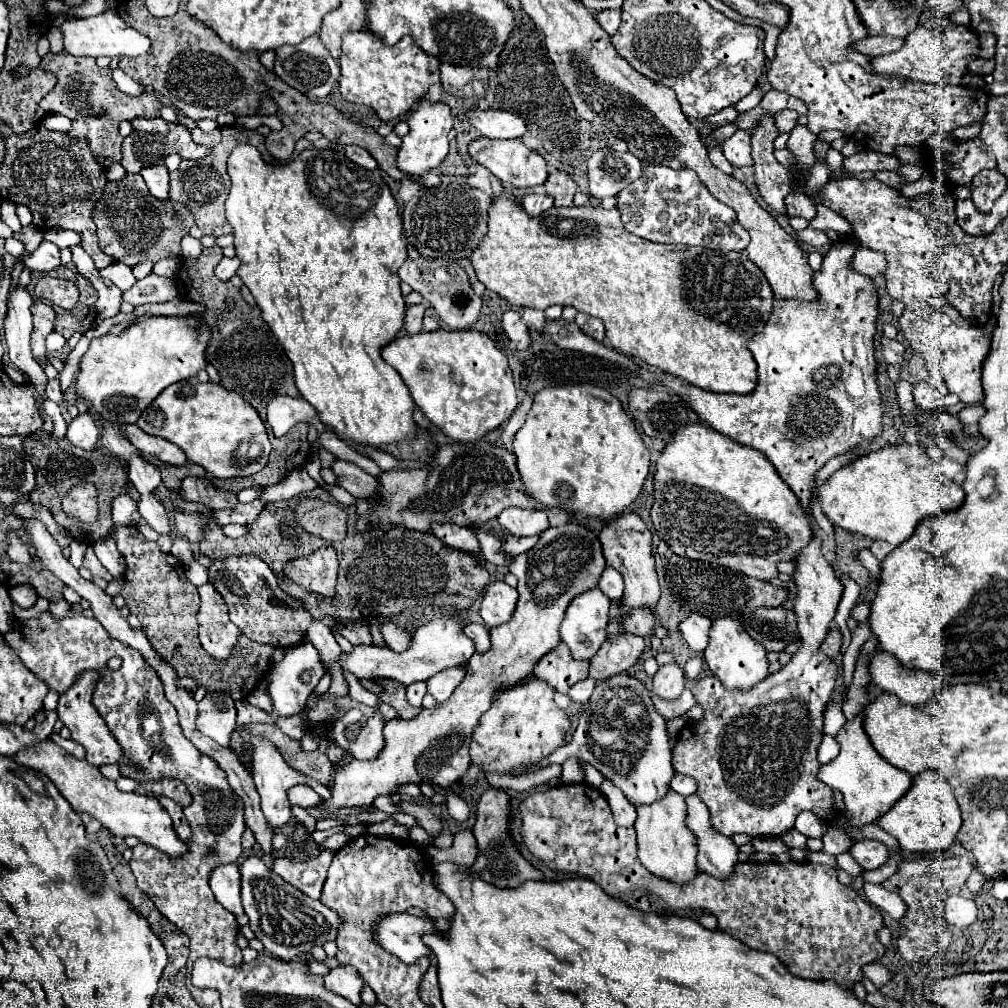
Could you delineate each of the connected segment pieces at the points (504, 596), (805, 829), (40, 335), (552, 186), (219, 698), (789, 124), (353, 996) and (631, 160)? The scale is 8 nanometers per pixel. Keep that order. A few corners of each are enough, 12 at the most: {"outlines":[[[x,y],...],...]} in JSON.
{"outlines":[[[505,581],[485,589],[481,617],[493,629],[511,619],[517,589]],[[811,811],[799,813],[795,829],[805,837],[823,837],[827,823]],[[31,305],[33,332],[30,347],[35,360],[45,361],[47,335],[53,331],[51,305]],[[551,171],[545,193],[555,207],[569,207],[577,183],[569,173]],[[225,691],[199,701],[197,729],[229,747],[235,705]],[[779,111],[773,115],[777,131],[795,127],[795,111]],[[347,965],[329,969],[325,989],[361,1005],[365,985]],[[599,149],[589,157],[589,193],[615,197],[641,175],[633,153]]]}

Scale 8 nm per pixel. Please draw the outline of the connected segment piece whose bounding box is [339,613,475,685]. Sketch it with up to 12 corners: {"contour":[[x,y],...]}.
{"contour":[[439,615],[403,653],[355,645],[339,655],[357,679],[403,685],[463,665],[475,653],[461,615]]}

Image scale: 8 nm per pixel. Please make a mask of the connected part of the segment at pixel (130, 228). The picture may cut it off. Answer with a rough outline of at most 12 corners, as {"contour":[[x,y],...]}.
{"contour":[[141,175],[93,207],[101,251],[131,267],[179,259],[191,225]]}

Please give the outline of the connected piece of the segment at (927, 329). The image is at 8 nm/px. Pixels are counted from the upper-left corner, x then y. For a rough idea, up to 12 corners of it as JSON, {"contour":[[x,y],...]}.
{"contour":[[945,305],[923,327],[919,353],[963,403],[983,401],[989,337]]}

